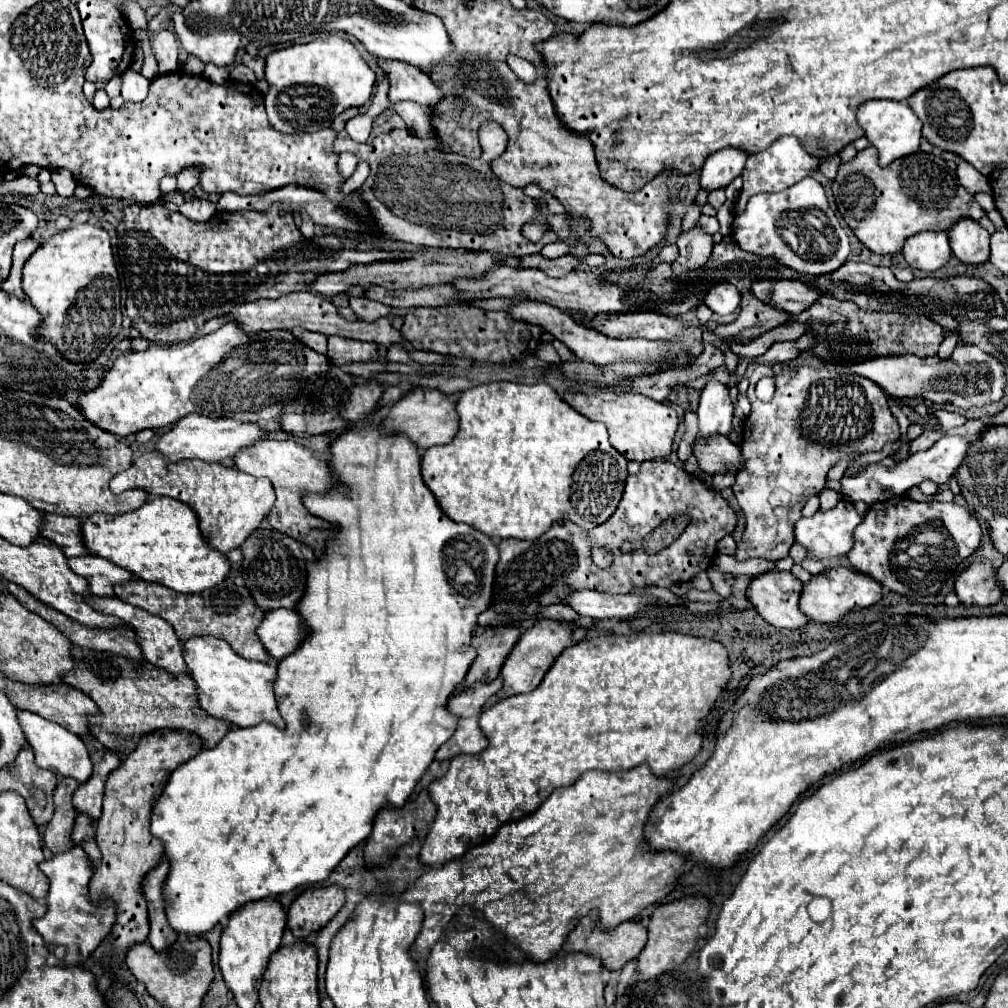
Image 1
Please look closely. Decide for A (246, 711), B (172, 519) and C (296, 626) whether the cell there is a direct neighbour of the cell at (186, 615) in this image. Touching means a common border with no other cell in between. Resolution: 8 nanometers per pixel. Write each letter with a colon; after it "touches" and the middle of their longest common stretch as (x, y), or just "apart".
A: touches (232, 648)
B: touches (175, 589)
C: touches (262, 642)

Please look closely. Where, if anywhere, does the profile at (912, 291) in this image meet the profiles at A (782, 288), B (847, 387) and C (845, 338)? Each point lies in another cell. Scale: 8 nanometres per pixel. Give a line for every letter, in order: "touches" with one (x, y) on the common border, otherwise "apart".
A: touches (808, 286)
B: apart
C: touches (873, 311)

